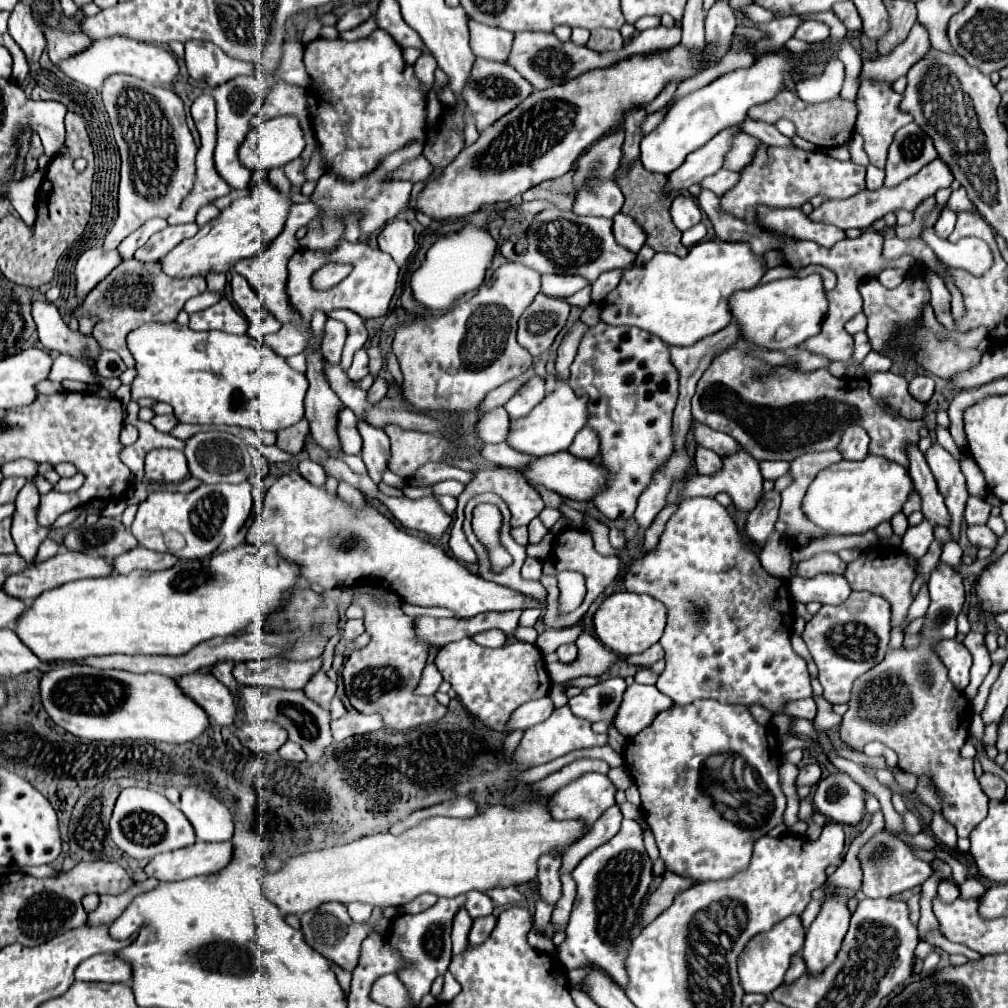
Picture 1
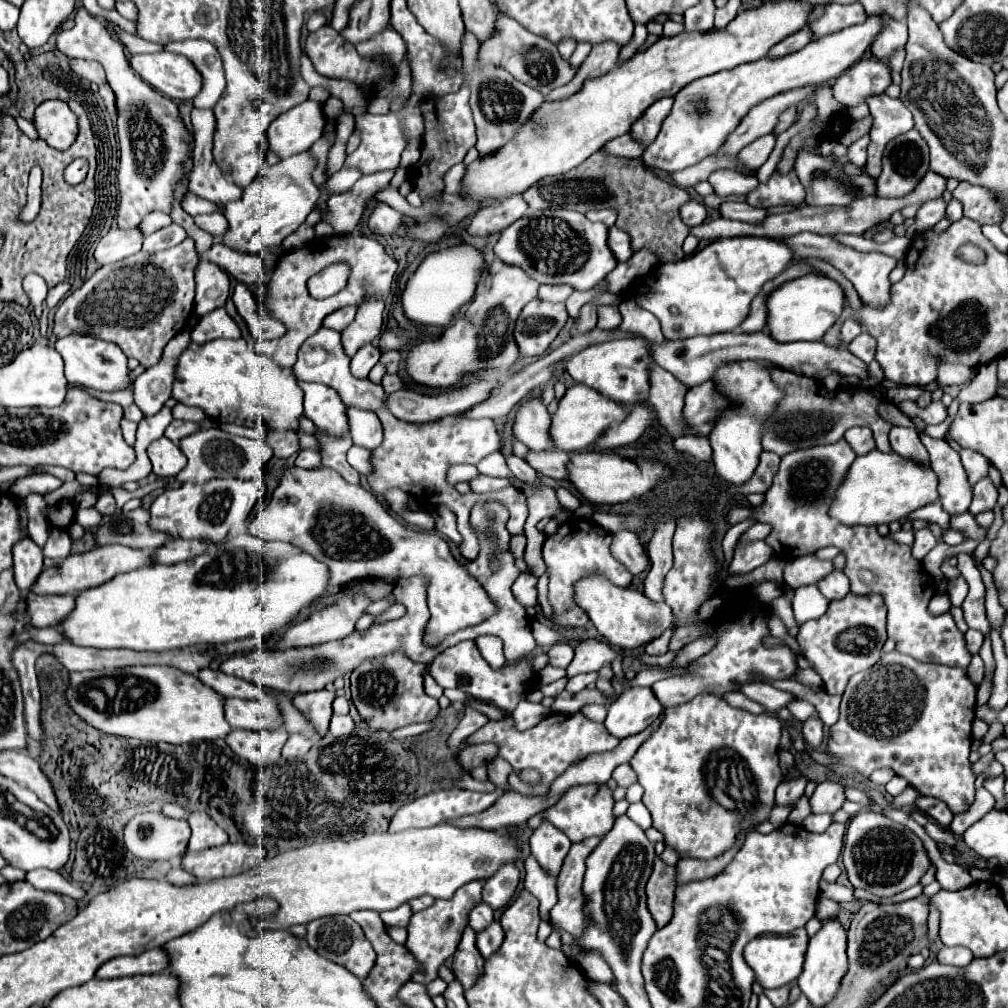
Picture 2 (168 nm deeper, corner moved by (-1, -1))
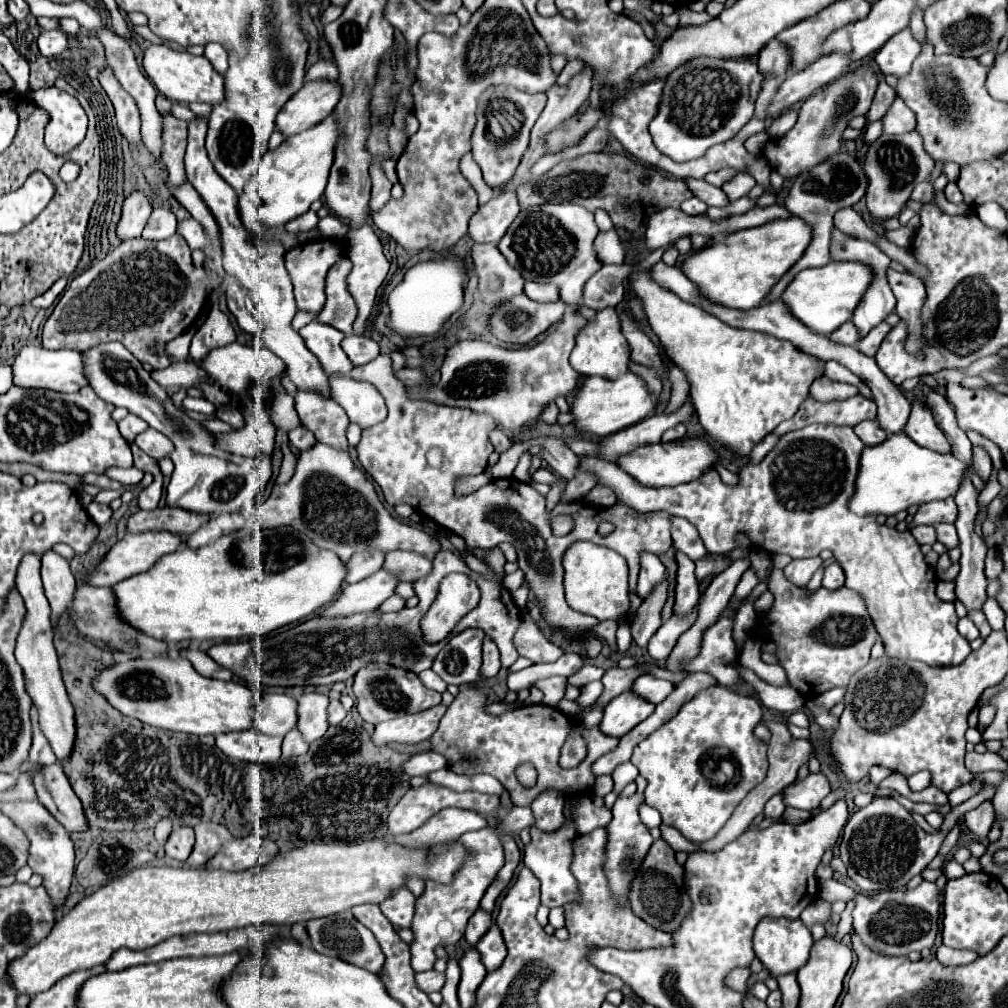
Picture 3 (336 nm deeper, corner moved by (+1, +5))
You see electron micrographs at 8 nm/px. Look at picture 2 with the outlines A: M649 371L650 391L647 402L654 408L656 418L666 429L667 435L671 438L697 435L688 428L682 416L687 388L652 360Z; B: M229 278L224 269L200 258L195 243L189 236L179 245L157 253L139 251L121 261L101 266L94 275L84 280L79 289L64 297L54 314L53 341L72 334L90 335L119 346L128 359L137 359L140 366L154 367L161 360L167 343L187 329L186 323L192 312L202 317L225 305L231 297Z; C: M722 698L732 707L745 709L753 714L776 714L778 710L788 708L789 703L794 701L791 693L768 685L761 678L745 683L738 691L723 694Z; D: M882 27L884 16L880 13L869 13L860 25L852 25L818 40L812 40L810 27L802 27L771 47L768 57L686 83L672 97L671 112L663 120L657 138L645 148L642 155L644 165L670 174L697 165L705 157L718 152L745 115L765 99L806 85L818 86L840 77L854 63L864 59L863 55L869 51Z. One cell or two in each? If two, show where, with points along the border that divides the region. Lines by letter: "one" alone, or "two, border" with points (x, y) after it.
A: one
B: two, border (200, 258), (193, 272), (195, 286), (194, 311)
C: two, border (739, 689), (758, 702), (765, 711)
D: two, border (811, 40), (798, 50), (784, 56), (770, 58), (768, 55)

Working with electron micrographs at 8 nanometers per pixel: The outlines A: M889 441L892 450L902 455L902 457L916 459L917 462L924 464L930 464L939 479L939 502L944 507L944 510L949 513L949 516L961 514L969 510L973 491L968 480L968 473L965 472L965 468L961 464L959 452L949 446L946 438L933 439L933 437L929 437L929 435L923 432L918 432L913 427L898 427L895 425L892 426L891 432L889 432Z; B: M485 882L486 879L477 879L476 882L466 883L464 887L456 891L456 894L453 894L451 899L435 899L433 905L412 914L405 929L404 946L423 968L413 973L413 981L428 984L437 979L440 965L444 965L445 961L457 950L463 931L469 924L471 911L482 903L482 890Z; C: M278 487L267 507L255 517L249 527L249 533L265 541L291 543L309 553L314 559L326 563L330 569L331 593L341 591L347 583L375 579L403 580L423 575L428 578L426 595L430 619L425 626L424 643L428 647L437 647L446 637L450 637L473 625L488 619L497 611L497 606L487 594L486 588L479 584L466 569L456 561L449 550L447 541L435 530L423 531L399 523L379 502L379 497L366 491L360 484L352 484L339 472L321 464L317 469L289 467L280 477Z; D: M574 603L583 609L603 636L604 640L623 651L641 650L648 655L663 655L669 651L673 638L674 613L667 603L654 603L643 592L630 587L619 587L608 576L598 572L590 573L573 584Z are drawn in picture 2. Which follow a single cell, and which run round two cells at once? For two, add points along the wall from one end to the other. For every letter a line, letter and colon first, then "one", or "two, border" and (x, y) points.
A: two, border (919, 432), (918, 437), (927, 452), (930, 463)
B: one
C: one
D: two, border (671, 628), (668, 627), (650, 640), (642, 649)

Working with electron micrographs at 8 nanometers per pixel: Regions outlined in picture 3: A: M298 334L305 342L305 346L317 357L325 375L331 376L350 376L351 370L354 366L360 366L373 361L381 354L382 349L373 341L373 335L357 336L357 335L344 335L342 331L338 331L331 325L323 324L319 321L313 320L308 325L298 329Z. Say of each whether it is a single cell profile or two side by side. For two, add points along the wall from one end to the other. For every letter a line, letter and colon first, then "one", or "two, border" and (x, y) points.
A: two, border (346, 336), (342, 339), (340, 346), (354, 365)

